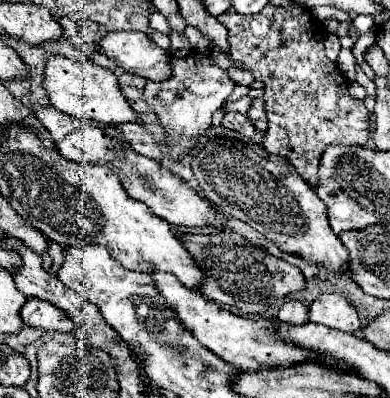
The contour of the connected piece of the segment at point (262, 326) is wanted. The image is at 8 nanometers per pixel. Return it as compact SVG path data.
M152 272L152 280L154 280L158 292L166 298L166 304L176 312L176 318L182 322L182 326L186 330L194 332L194 338L204 348L212 350L218 358L222 358L224 362L228 362L232 366L238 366L240 370L258 370L258 368L266 368L266 366L290 366L296 362L318 360L312 354L304 352L302 348L278 340L278 336L274 334L274 330L276 330L274 320L252 322L252 320L234 316L232 312L210 302L200 292L194 292L194 290L190 292L190 288L186 288L170 272Z

